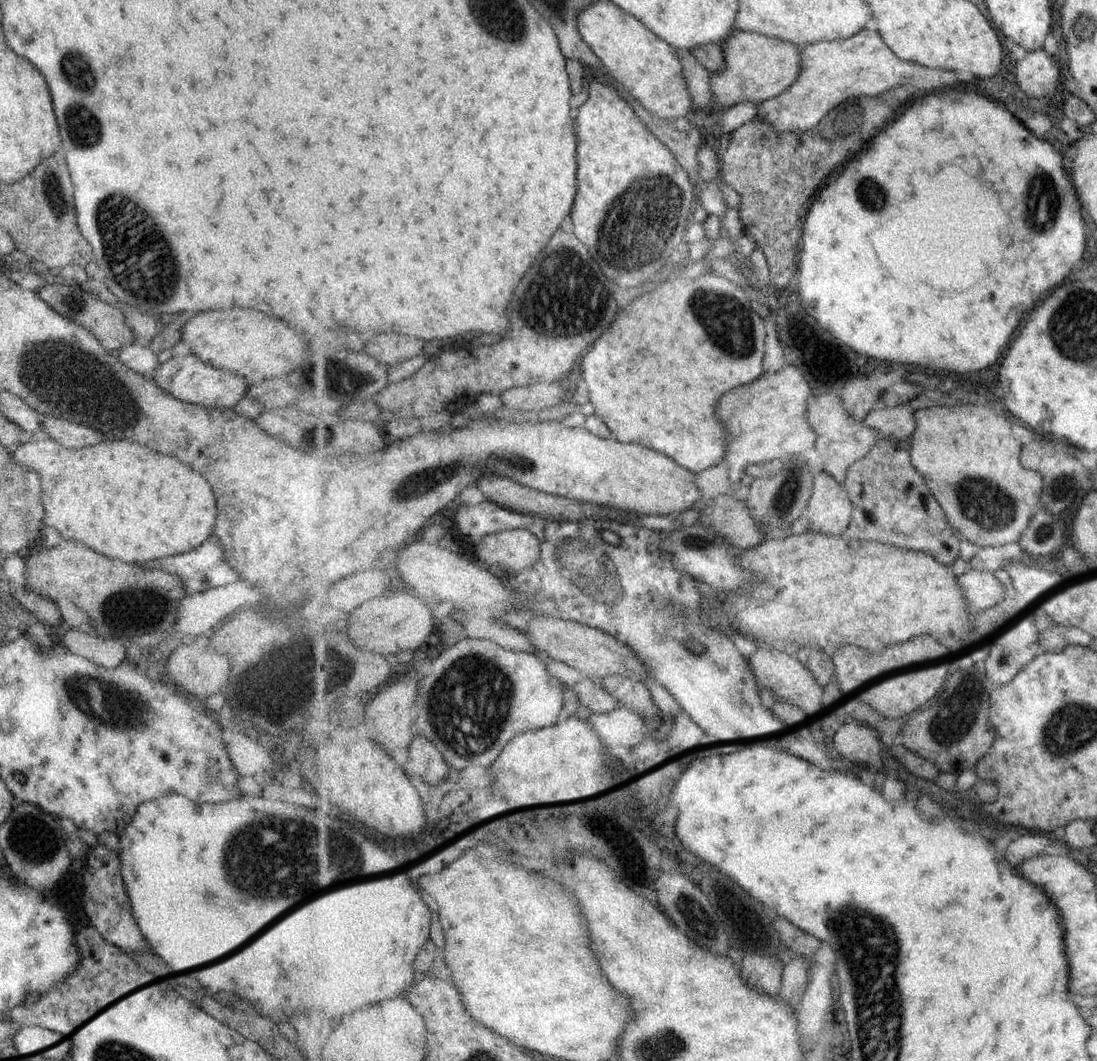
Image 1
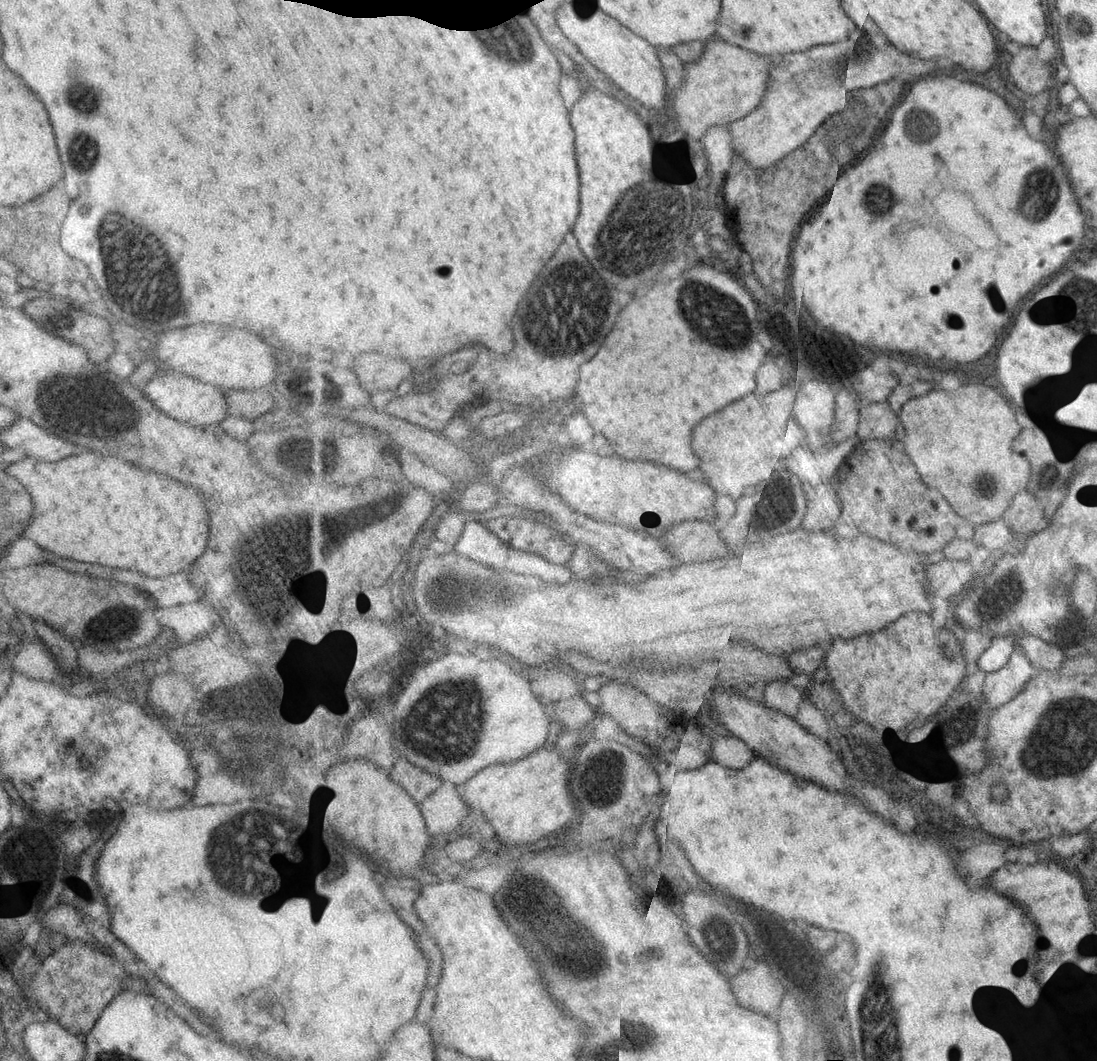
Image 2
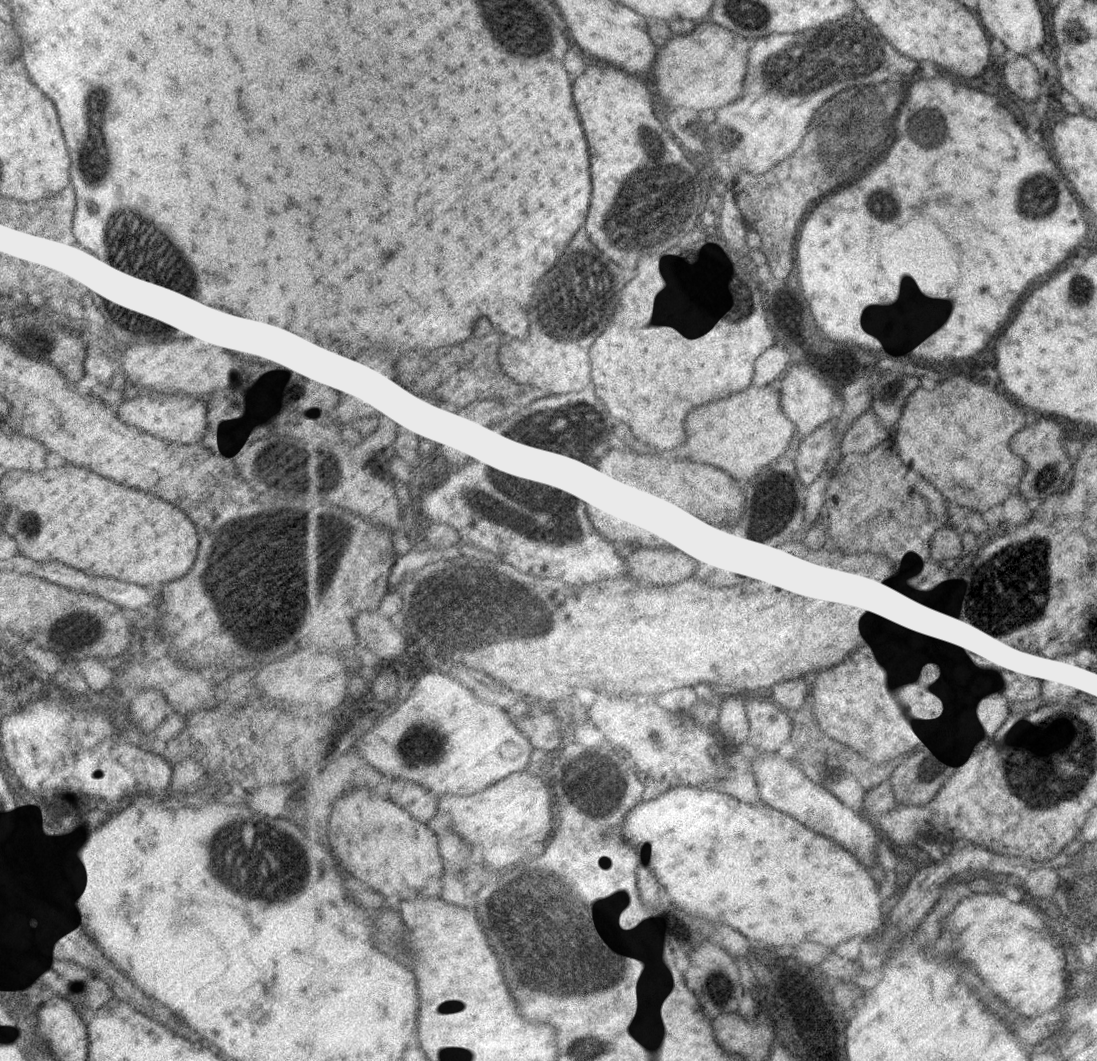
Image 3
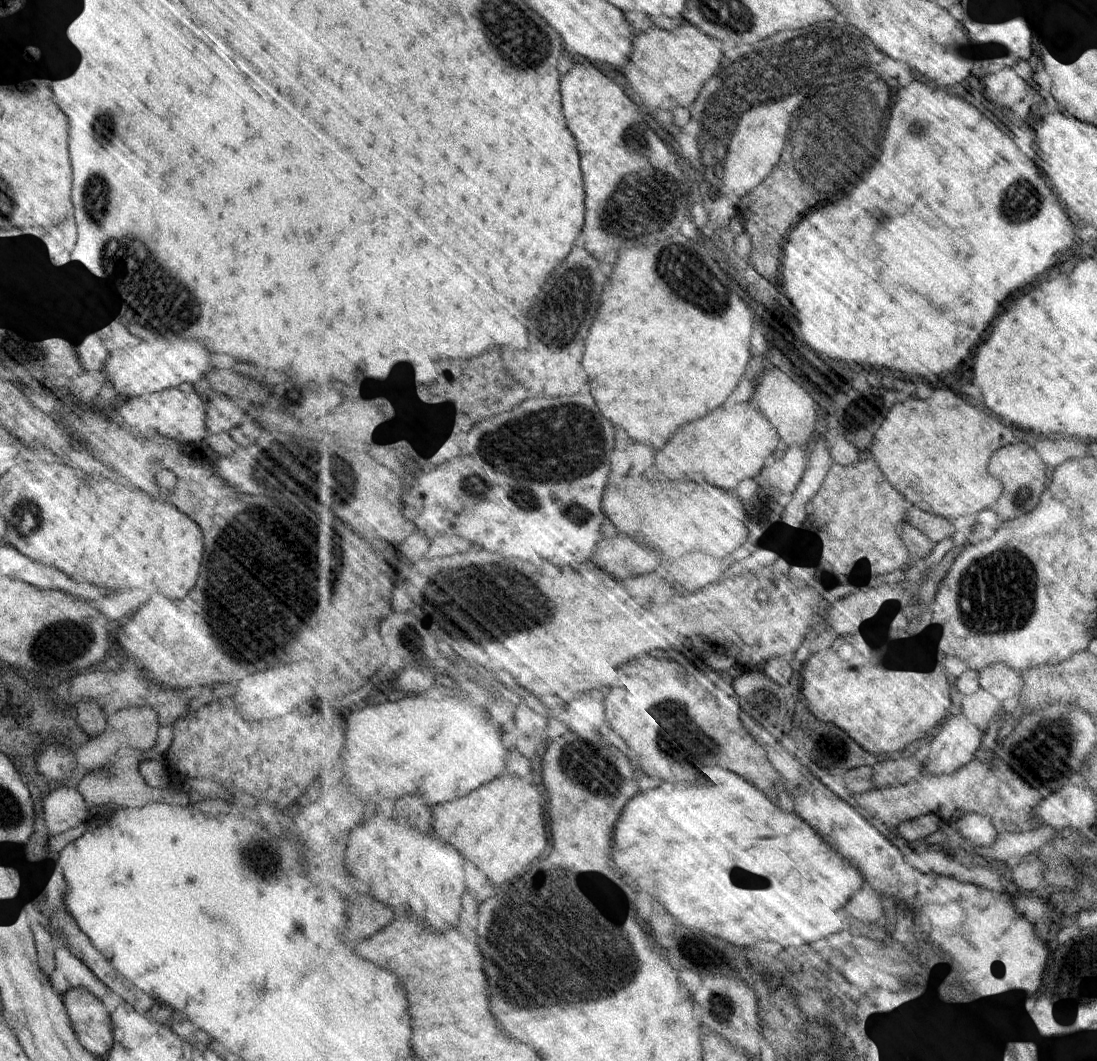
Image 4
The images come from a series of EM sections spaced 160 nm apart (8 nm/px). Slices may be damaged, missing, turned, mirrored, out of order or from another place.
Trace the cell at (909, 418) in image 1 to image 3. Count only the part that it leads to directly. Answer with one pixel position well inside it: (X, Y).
(866, 435)

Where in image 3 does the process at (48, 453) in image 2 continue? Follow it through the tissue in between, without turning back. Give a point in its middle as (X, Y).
(15, 452)

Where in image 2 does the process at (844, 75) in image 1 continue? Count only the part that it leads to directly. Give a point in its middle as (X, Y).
(806, 88)

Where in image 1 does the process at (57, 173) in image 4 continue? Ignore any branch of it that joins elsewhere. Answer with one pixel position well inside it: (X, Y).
(12, 127)

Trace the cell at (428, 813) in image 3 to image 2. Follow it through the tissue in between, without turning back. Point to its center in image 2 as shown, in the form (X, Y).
(421, 784)

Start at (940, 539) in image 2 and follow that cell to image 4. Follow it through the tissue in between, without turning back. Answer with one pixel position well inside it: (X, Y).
(856, 519)

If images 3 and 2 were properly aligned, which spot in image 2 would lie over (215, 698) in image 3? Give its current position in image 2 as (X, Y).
(217, 698)

